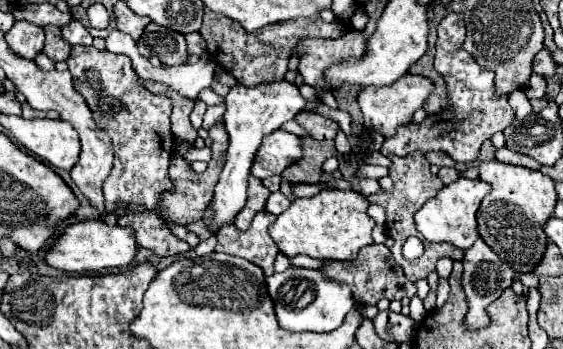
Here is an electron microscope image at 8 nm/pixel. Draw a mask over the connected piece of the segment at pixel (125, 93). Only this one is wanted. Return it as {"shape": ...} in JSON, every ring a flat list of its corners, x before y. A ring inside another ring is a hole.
{"shape":[[75,45,71,49,71,55,67,59,69,71,73,75,73,87,77,93,83,95,87,105,91,107,93,119,101,131,105,131,113,143,115,159,113,159,113,169,109,177,103,183,103,193,105,193,105,205,107,213,115,213,119,205,143,205,151,211,161,207,161,195,171,189,169,181,169,163,175,151,175,137,171,137,171,99,165,95,153,95,149,93,141,83,139,75,131,67,131,59,125,55,115,55,109,51,99,51,95,47,85,47,85,45]]}

